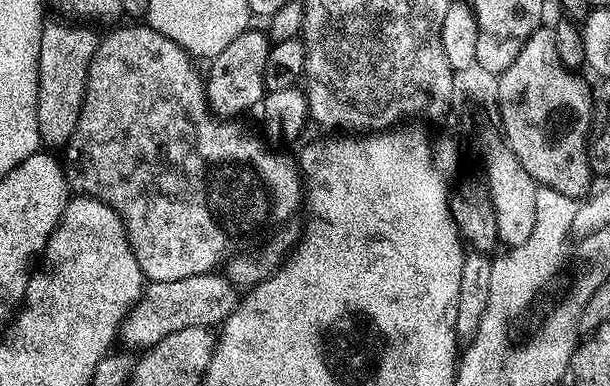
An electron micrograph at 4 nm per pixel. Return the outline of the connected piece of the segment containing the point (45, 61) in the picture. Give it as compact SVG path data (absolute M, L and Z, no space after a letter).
M61 21L56 22L46 22L41 29L37 120L42 144L49 149L57 149L53 147L64 149L69 146L71 137L75 133L75 125L79 125L87 73L91 65L91 57L99 42L99 35L93 32L96 30L85 25L66 25Z

